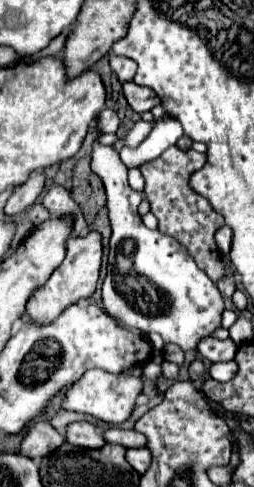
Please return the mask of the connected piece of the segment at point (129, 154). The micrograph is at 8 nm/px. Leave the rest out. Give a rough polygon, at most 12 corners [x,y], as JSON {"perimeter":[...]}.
{"perimeter":[[174,118],[154,122],[136,148],[124,146],[126,168],[140,168],[174,146],[182,126]]}

